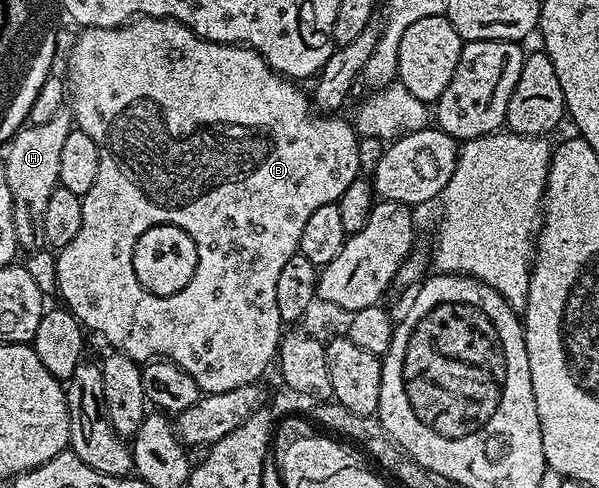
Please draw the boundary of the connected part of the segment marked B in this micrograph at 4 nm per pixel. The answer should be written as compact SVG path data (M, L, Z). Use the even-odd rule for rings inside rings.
M143 16L134 18L127 24L122 24L119 28L87 28L80 33L82 36L73 44L73 49L69 52L69 76L67 75L67 88L71 93L71 116L75 121L76 127L83 130L83 134L87 134L95 142L95 146L99 146L99 174L95 178L95 186L91 186L91 190L87 190L87 194L81 197L82 204L82 226L79 227L79 232L75 238L71 239L69 245L60 249L56 253L57 261L57 289L60 303L68 308L69 312L78 322L81 323L90 333L98 332L107 343L110 344L110 349L119 350L125 356L129 356L138 362L148 362L155 359L170 360L175 362L183 370L187 370L187 374L191 374L191 378L195 378L195 382L199 385L202 393L208 394L211 392L226 392L227 390L235 390L239 386L247 386L254 382L260 381L260 376L264 374L265 367L269 363L274 363L275 357L278 355L281 338L283 335L283 325L279 318L279 305L275 299L275 289L279 282L279 274L283 270L283 265L290 260L292 256L298 255L301 247L301 239L303 238L303 226L307 226L307 221L311 219L311 214L315 214L315 210L319 210L319 206L327 206L328 204L336 204L343 195L344 191L357 179L362 171L359 162L359 137L355 131L354 125L349 124L345 120L340 120L342 117L337 114L317 114L315 113L314 105L311 103L310 97L305 96L300 92L298 85L294 81L281 76L274 72L272 66L266 62L259 53L253 48L246 48L239 44L216 44L210 40L204 40L202 36L197 36L187 26L183 26L178 20L160 20L154 16ZM160 224L170 224L171 226L181 227L191 236L195 242L195 249L198 250L198 266L194 277L188 282L183 290L178 293L171 294L169 297L159 297L151 292L139 290L135 276L135 269L132 266L132 254L135 252L135 244L139 241L139 236L144 231L151 229L153 226Z

